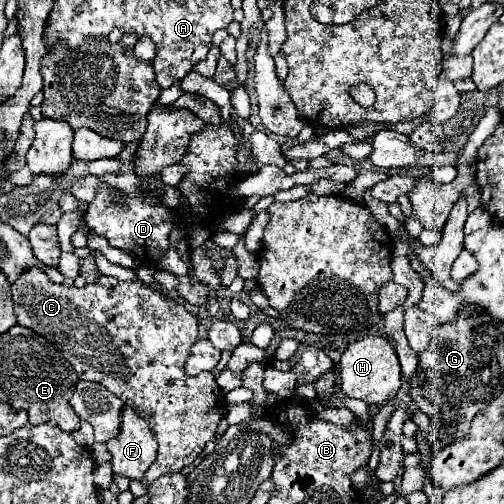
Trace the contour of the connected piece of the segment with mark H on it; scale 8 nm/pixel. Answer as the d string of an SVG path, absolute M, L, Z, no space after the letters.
M366 336L348 346L340 360L340 376L342 376L342 392L348 398L364 400L366 404L384 406L388 400L396 398L400 390L400 364L392 350L392 344L382 336Z

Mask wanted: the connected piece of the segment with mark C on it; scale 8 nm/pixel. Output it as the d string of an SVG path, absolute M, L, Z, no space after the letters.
M30 266L22 272L22 276L12 284L12 300L14 314L20 326L42 334L50 342L62 350L64 358L72 364L76 374L82 380L92 380L106 386L112 394L116 394L126 406L134 408L136 414L144 416L152 426L152 434L158 440L158 458L148 468L142 484L148 486L162 474L180 472L184 466L192 464L194 458L204 450L204 446L216 436L218 422L226 412L226 398L222 398L222 390L214 384L212 374L186 376L184 362L188 350L198 340L198 320L182 306L174 304L170 298L154 292L142 282L120 282L110 276L100 276L98 284L86 284L84 288L66 288L48 280L48 276Z

